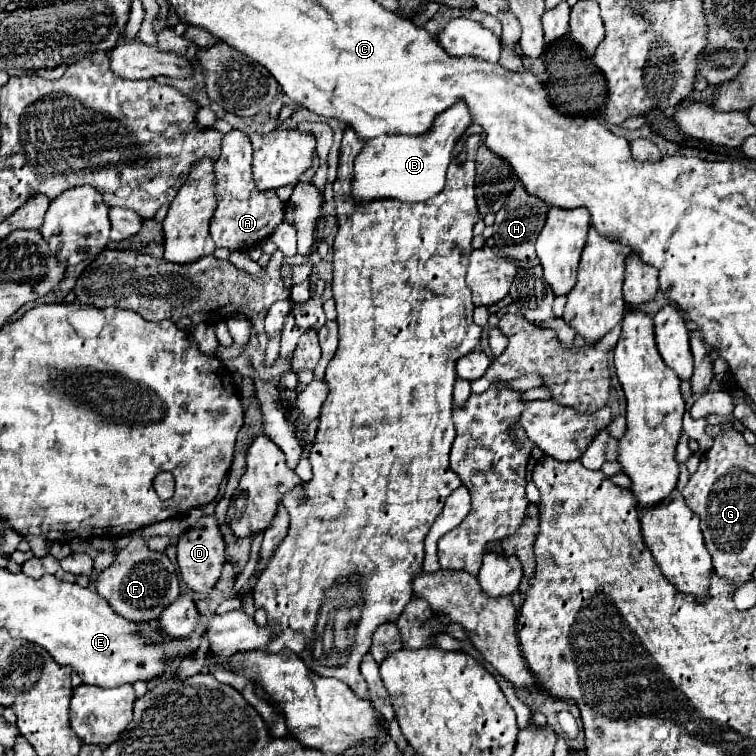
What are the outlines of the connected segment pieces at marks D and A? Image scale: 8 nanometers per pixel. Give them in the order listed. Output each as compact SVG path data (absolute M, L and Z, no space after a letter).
M207 515L201 517L191 531L181 535L179 545L177 545L177 561L179 561L179 567L181 567L181 577L191 591L197 591L197 593L203 593L203 595L209 595L213 591L213 587L219 581L221 569L227 563L225 541L219 533L219 525L217 525L215 517L207 517Z
M233 129L223 137L223 151L213 165L215 171L215 199L217 207L211 217L211 237L217 247L233 251L251 249L271 237L275 227L283 223L285 203L275 195L275 191L259 193L255 191L255 181L251 175L251 143L243 131Z

